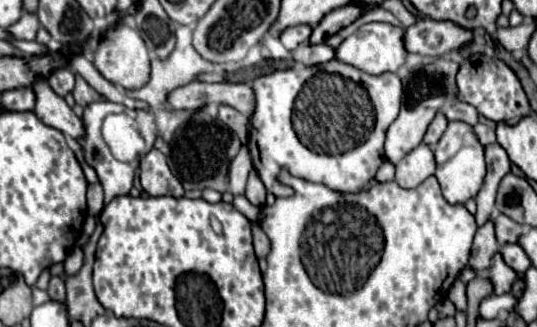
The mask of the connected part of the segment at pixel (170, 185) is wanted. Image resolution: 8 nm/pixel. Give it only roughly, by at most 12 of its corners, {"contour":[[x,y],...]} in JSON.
{"contour":[[151,149],[139,161],[141,187],[149,195],[183,197],[165,155]]}

